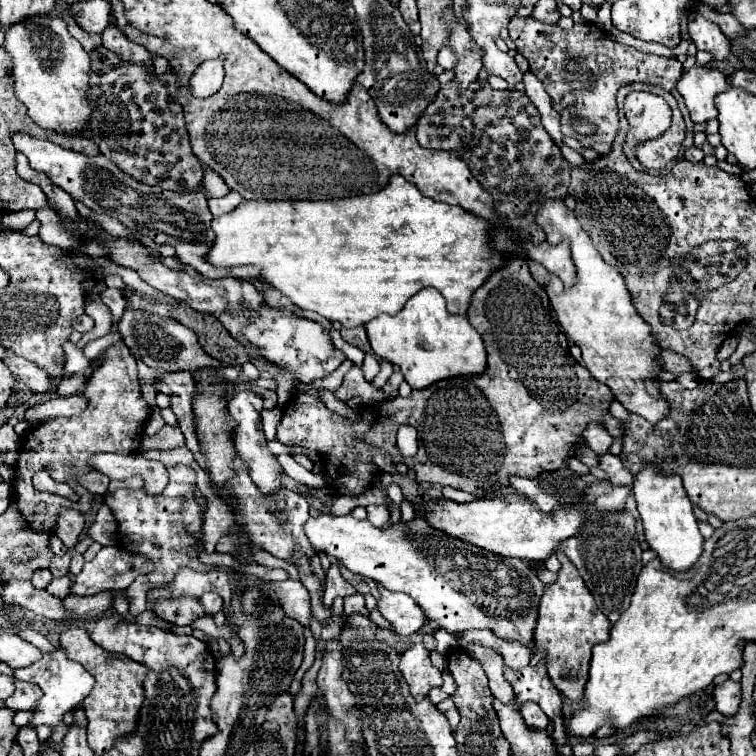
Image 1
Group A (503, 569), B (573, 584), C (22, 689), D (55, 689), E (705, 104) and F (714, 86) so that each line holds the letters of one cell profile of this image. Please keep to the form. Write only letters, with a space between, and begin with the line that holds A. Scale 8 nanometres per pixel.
A
B
C
D
E F

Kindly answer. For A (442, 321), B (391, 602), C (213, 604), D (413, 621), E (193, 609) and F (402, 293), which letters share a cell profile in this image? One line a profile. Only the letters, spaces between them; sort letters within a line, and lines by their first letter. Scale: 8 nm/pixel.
A
B D
C
E
F

